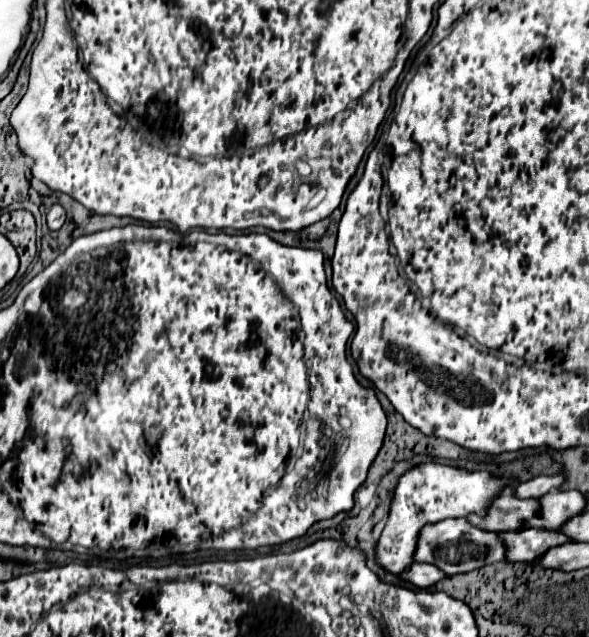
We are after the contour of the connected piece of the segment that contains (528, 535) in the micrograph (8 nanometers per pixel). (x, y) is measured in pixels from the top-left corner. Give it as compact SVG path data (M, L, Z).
M523 529L523 531L499 533L499 537L507 545L507 561L525 561L525 563L533 563L535 557L541 557L543 553L547 553L547 549L553 549L555 545L571 543L571 539L567 539L565 533L549 529Z

